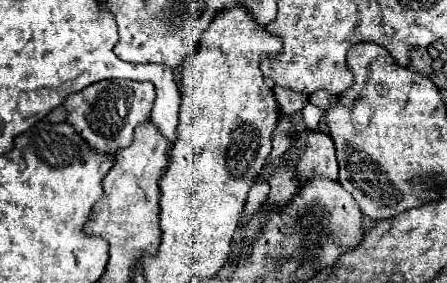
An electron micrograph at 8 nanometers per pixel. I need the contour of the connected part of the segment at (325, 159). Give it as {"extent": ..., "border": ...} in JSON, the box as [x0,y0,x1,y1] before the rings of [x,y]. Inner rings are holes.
{"extent":[294,131,338,183],"border":[[[304,131],[298,139],[294,139],[294,147],[306,145],[302,159],[296,165],[296,181],[302,183],[310,175],[326,175],[330,179],[338,179],[338,163],[334,141],[320,131]]]}

